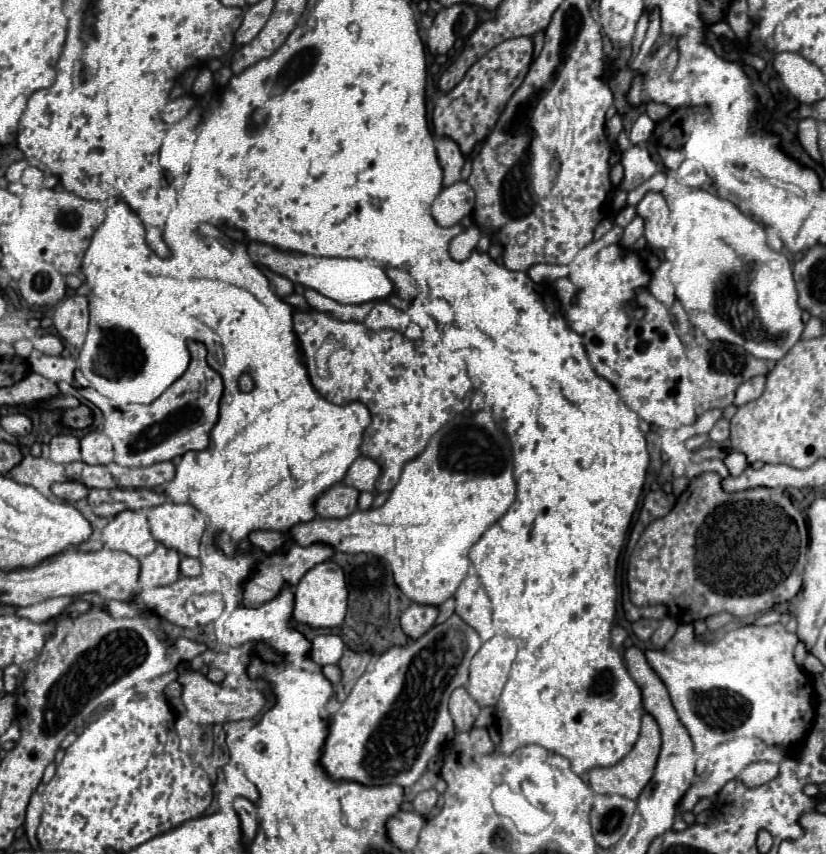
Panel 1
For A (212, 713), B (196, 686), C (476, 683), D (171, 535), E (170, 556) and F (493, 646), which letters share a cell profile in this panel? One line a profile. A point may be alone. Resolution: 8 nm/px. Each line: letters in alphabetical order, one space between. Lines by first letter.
A B
C F
D
E

